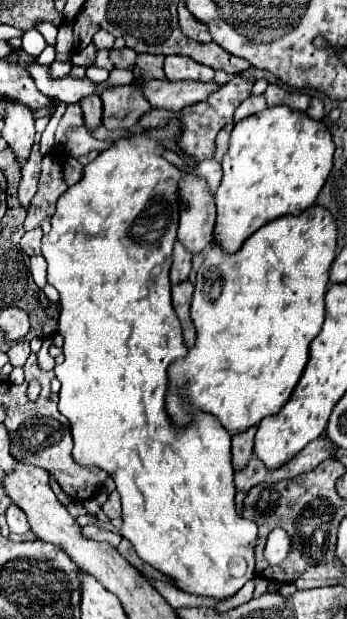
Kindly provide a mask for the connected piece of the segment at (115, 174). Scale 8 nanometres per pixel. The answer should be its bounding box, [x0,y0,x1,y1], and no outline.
[42,119,258,599]

